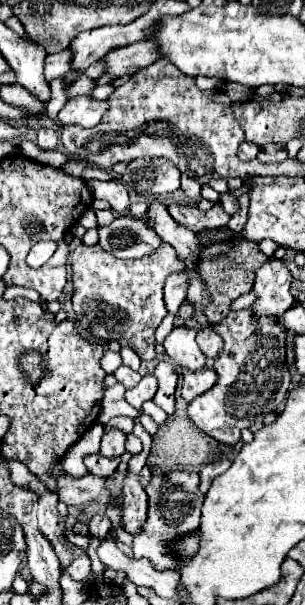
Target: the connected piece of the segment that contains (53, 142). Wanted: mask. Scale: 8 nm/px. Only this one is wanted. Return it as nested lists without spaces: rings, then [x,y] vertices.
[[[40,128],[40,130],[38,130],[36,144],[38,144],[42,150],[54,150],[54,148],[58,146],[58,132],[52,130],[52,128]]]

